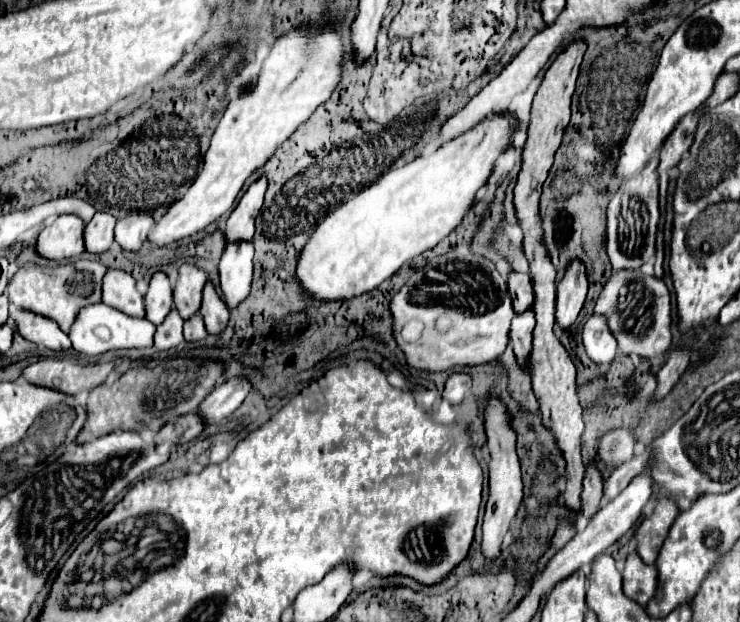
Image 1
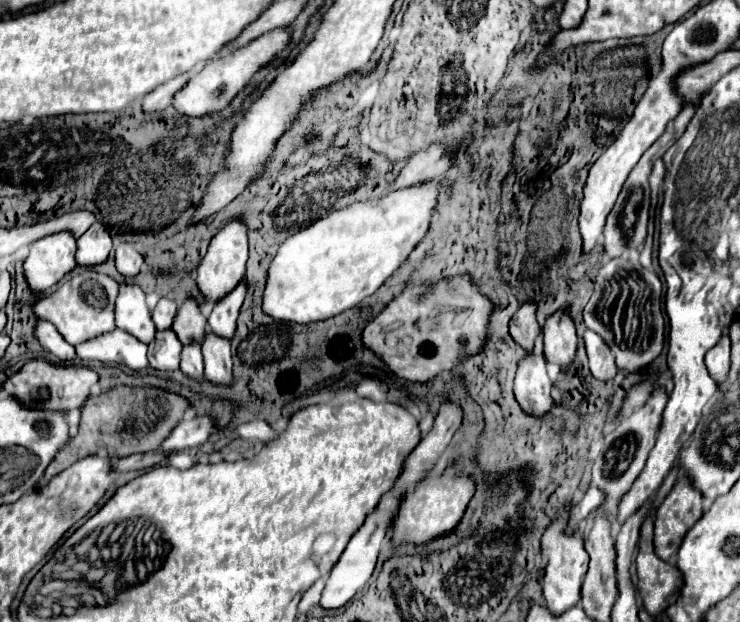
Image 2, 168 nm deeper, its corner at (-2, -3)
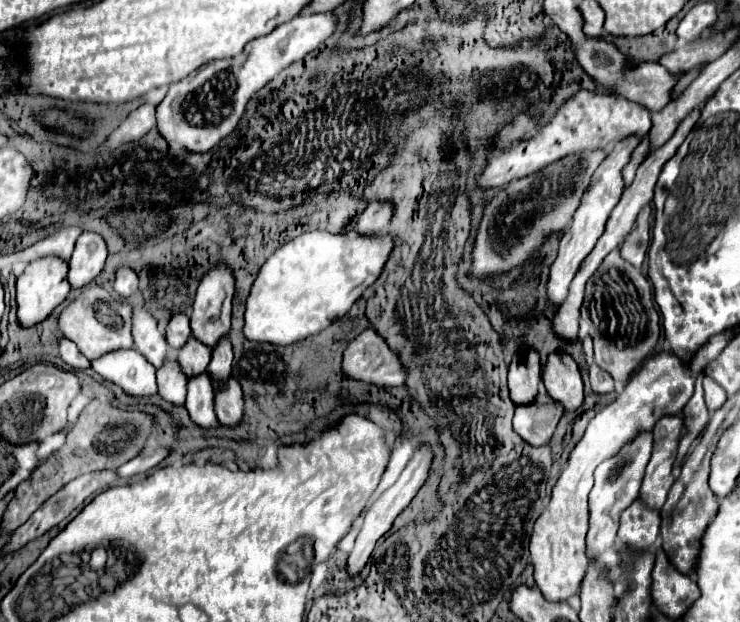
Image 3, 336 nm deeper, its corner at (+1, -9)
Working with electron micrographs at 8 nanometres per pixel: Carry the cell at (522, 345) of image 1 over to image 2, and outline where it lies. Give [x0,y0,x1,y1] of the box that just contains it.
[514,354,552,414]

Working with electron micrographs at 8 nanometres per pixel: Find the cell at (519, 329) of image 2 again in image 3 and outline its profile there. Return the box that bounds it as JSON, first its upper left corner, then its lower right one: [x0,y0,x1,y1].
[509,352,541,406]

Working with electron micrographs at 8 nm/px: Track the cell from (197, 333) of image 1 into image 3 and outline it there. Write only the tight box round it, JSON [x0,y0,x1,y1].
[185,374,219,430]

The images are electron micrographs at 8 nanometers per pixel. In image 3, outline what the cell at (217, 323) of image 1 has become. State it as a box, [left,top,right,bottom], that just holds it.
[215,378,243,428]

